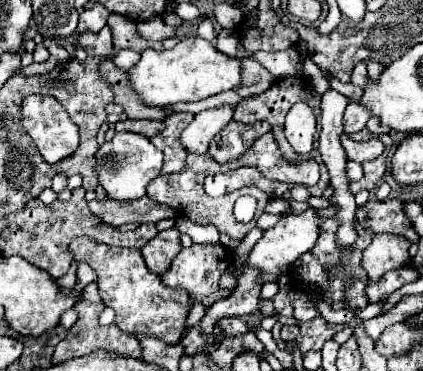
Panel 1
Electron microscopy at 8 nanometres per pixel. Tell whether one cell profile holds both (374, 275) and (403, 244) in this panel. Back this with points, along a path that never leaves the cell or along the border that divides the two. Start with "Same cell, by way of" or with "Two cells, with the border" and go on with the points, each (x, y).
Same cell, by way of (393, 244)

